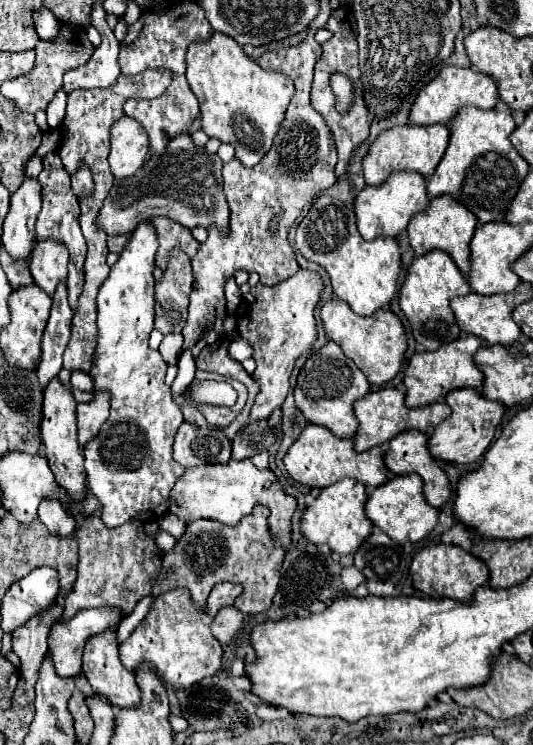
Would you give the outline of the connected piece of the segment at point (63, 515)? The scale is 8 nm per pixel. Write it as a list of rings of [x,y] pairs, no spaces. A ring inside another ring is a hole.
[[[45,500],[39,506],[39,520],[47,526],[47,530],[51,534],[63,534],[63,536],[73,536],[75,528],[77,528],[77,520],[73,516],[69,516],[61,502],[57,500]]]

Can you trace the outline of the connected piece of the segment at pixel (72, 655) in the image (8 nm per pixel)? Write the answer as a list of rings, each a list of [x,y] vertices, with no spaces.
[[[115,606],[115,608],[81,610],[69,622],[55,622],[51,628],[51,634],[49,634],[49,650],[55,660],[57,674],[59,676],[77,676],[81,672],[81,656],[83,656],[83,646],[87,644],[87,638],[91,634],[99,634],[103,630],[115,630],[121,624],[123,616],[125,614]]]

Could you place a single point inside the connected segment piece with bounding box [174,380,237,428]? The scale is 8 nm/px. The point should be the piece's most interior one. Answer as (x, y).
(207, 393)

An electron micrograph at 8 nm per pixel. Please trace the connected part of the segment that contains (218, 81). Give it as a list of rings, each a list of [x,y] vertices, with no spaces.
[[[215,32],[207,42],[195,42],[187,50],[187,80],[201,106],[203,132],[235,148],[235,158],[251,168],[271,150],[271,142],[295,92],[291,78],[257,66],[243,48],[225,34]]]

